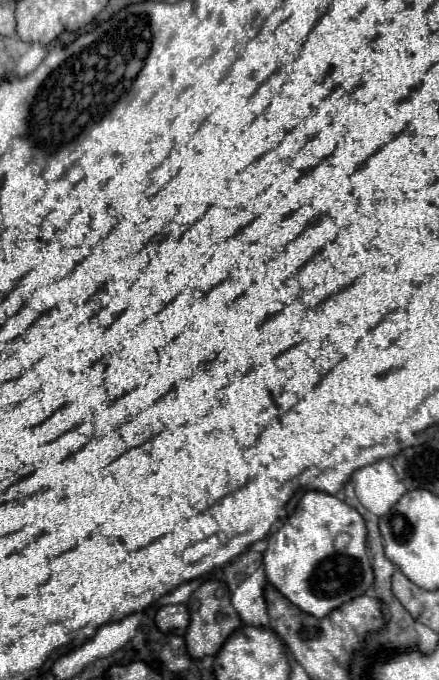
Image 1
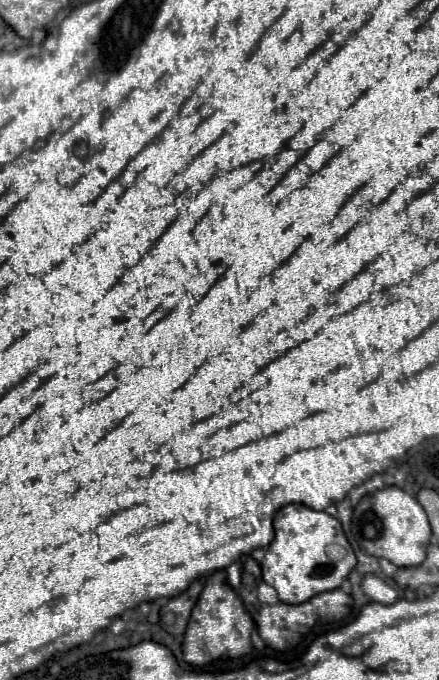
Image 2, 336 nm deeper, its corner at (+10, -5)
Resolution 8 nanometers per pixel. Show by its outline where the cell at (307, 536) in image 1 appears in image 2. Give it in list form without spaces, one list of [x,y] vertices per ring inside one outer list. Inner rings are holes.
[[[288,504],[276,512],[274,530],[276,536],[260,566],[264,582],[278,592],[280,602],[300,604],[316,594],[340,588],[358,562],[342,524],[326,512],[316,512],[304,504]]]

